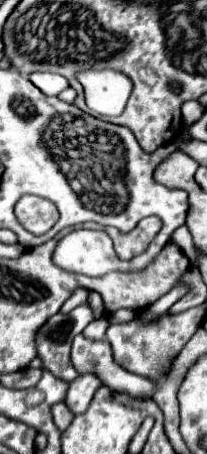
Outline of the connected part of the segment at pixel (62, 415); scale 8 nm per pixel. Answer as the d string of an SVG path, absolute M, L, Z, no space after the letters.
M57 403L57 405L53 405L53 409L51 409L51 417L53 417L53 423L57 425L57 429L61 429L61 431L65 431L65 427L71 423L71 419L73 419L73 413L65 407L65 403Z

